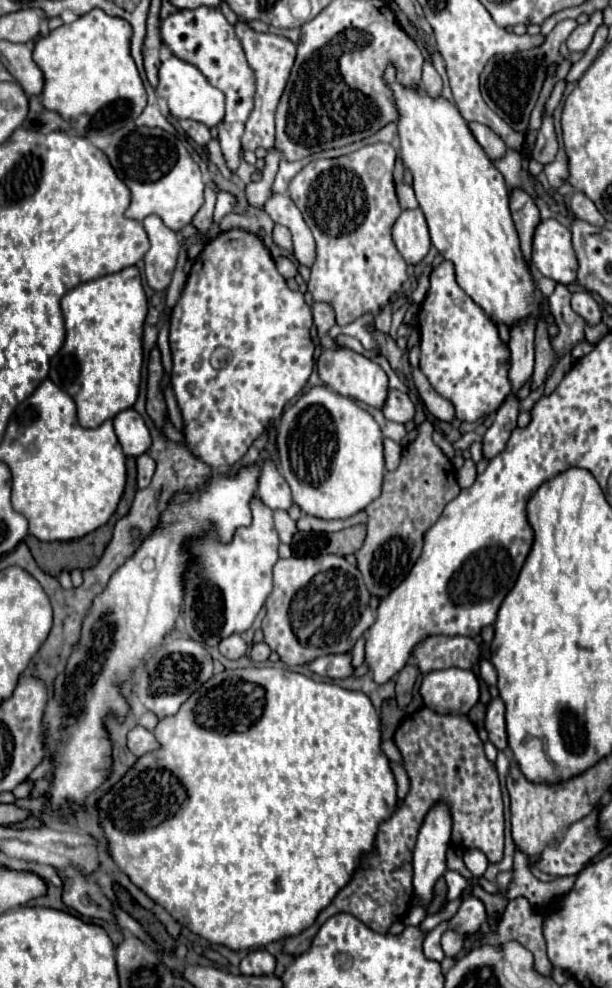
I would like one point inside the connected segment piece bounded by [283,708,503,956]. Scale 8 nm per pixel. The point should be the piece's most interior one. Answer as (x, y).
(443, 755)

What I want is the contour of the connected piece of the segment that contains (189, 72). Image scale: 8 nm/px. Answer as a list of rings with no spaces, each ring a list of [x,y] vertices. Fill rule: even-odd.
[[[169,56],[161,64],[157,76],[159,76],[157,94],[167,100],[169,112],[173,116],[197,120],[197,122],[203,122],[209,128],[217,126],[223,120],[223,114],[225,114],[225,96],[223,96],[223,92],[219,88],[211,86],[195,66],[183,62],[183,60],[175,58],[175,56]]]

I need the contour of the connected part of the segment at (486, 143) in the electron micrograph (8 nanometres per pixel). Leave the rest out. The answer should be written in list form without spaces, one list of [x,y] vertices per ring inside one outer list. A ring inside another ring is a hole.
[[[471,122],[471,132],[473,132],[473,136],[477,138],[477,142],[483,146],[483,150],[487,152],[487,156],[491,160],[499,160],[501,156],[505,156],[505,150],[507,150],[505,142],[489,126]]]

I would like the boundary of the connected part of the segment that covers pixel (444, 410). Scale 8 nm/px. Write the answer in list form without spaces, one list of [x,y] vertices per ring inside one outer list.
[[[419,368],[413,370],[413,382],[415,382],[417,390],[419,390],[419,396],[421,396],[423,404],[425,404],[425,408],[427,408],[435,418],[439,418],[439,420],[443,420],[443,422],[451,422],[451,420],[455,418],[455,408],[453,408],[453,404],[435,392],[435,388],[429,384],[429,380],[423,376],[423,372],[421,372]]]

